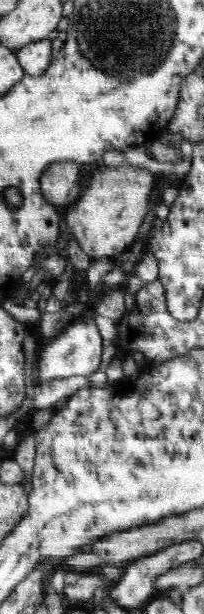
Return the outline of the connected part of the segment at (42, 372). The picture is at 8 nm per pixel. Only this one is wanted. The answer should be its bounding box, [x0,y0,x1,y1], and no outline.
[37,319,103,384]

